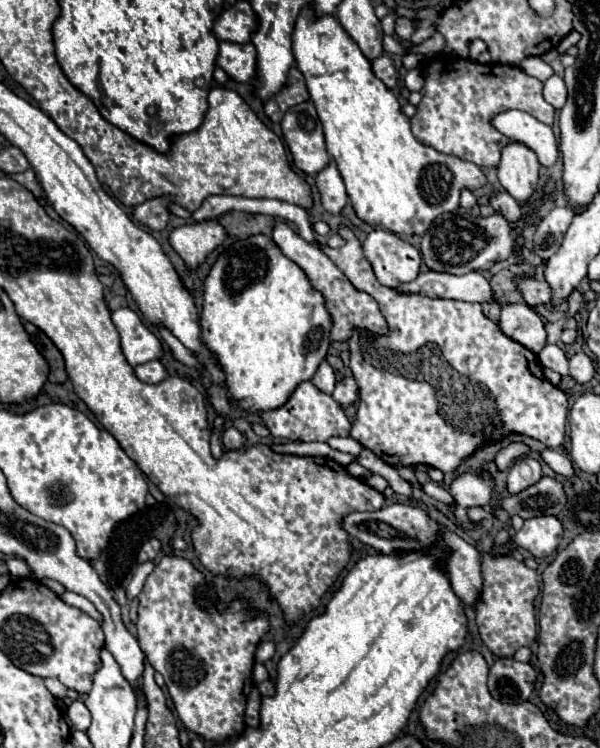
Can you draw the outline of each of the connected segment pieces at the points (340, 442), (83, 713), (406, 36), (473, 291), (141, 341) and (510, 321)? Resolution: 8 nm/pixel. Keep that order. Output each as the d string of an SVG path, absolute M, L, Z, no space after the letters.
M332 437L326 441L332 449L338 449L338 451L344 451L344 453L352 453L352 455L360 455L362 453L362 445L352 439L352 437Z
M76 699L68 711L66 711L66 721L72 729L78 729L78 731L86 731L90 727L90 711L86 709L86 705Z
M400 17L400 19L396 21L396 37L402 39L402 41L410 41L410 35L412 35L412 33L414 33L412 21L406 19L406 17Z
M424 271L412 283L404 283L398 287L404 293L420 293L426 297L442 297L442 299L460 299L460 301L490 301L490 285L478 273L470 271L466 275L450 275L438 271Z
M116 309L112 311L112 323L120 333L122 353L132 367L162 357L158 337L142 323L138 313L132 309Z
M506 305L498 321L502 333L526 349L540 353L546 345L546 329L540 315L528 305Z

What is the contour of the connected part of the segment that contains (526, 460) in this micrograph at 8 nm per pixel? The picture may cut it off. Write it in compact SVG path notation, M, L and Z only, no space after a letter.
M522 457L518 459L508 475L508 493L516 495L520 491L524 491L526 487L530 487L532 483L536 483L542 477L540 471L540 463L532 457Z

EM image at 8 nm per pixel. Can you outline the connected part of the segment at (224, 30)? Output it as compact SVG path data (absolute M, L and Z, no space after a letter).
M238 1L234 7L226 9L214 23L216 37L220 41L232 43L250 43L256 29L258 19L248 1Z

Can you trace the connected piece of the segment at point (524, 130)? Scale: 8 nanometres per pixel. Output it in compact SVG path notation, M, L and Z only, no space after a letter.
M506 109L496 113L490 123L508 139L516 139L526 147L532 147L542 165L554 165L554 161L558 159L558 145L552 127L540 123L530 113Z

